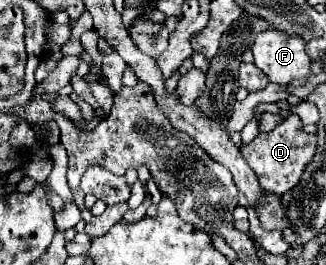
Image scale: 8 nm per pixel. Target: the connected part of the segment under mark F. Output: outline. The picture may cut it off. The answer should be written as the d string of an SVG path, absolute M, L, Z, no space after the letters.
M267 29L261 31L251 47L253 55L255 55L255 65L269 77L271 83L279 83L279 85L287 85L291 79L301 79L309 75L309 55L305 53L305 41L299 35L289 35L277 29Z

